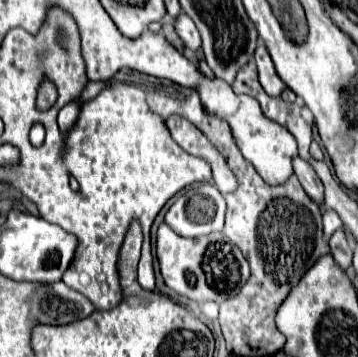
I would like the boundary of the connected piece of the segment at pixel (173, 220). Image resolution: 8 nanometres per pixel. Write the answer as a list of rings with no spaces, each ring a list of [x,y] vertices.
[[[204,183],[198,189],[186,189],[168,209],[164,223],[170,225],[170,229],[174,229],[182,237],[200,237],[200,235],[208,235],[212,231],[222,231],[224,213],[226,213],[224,195],[214,185]]]

